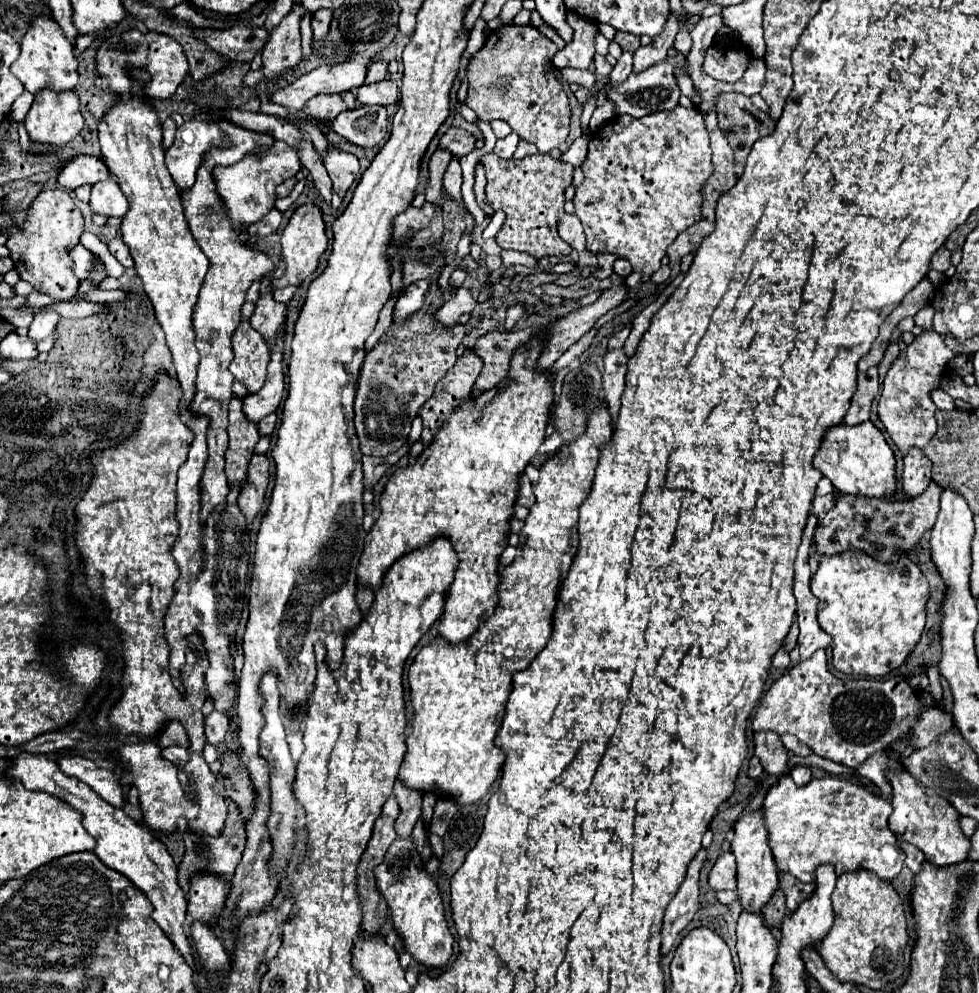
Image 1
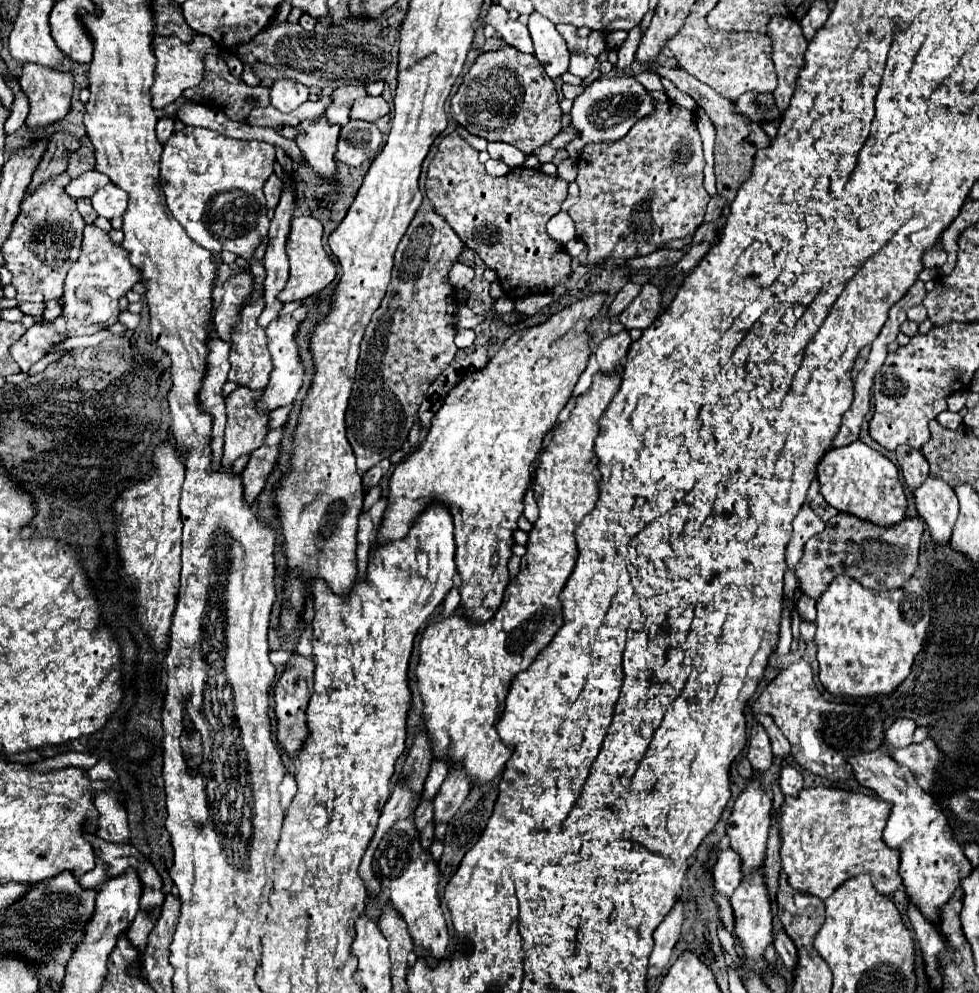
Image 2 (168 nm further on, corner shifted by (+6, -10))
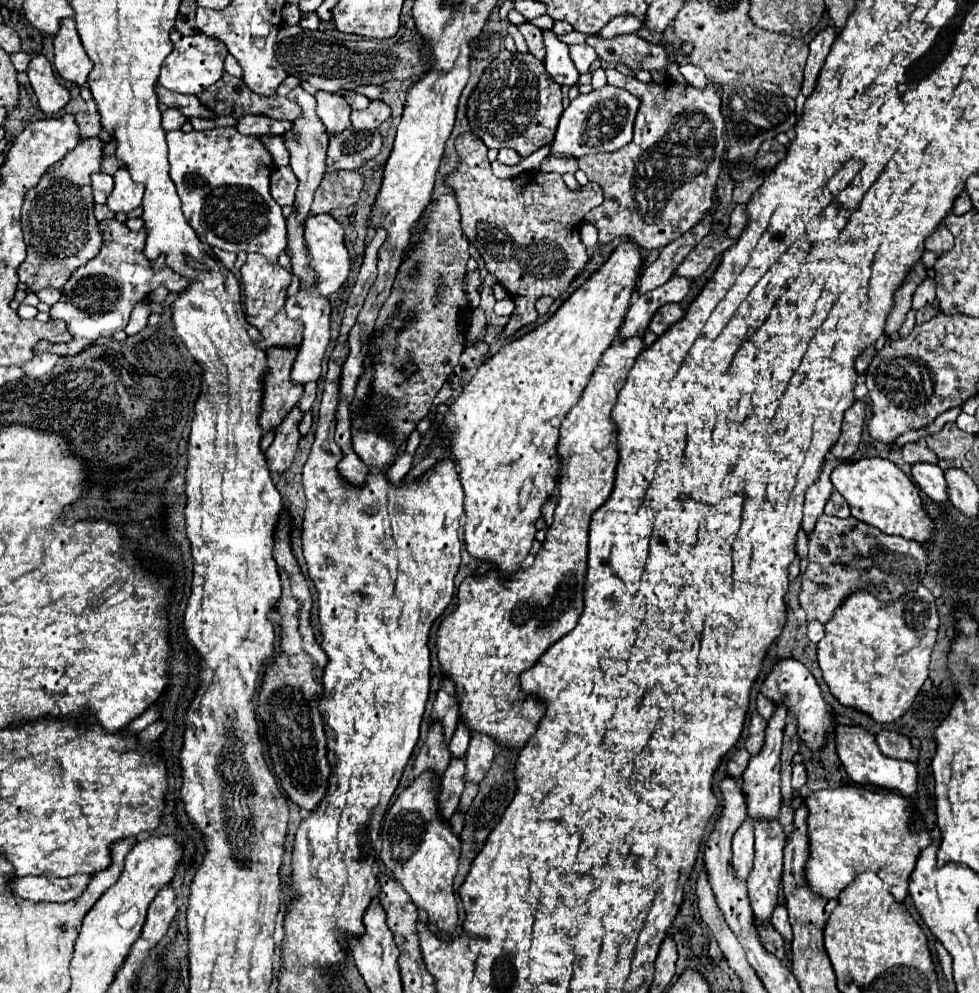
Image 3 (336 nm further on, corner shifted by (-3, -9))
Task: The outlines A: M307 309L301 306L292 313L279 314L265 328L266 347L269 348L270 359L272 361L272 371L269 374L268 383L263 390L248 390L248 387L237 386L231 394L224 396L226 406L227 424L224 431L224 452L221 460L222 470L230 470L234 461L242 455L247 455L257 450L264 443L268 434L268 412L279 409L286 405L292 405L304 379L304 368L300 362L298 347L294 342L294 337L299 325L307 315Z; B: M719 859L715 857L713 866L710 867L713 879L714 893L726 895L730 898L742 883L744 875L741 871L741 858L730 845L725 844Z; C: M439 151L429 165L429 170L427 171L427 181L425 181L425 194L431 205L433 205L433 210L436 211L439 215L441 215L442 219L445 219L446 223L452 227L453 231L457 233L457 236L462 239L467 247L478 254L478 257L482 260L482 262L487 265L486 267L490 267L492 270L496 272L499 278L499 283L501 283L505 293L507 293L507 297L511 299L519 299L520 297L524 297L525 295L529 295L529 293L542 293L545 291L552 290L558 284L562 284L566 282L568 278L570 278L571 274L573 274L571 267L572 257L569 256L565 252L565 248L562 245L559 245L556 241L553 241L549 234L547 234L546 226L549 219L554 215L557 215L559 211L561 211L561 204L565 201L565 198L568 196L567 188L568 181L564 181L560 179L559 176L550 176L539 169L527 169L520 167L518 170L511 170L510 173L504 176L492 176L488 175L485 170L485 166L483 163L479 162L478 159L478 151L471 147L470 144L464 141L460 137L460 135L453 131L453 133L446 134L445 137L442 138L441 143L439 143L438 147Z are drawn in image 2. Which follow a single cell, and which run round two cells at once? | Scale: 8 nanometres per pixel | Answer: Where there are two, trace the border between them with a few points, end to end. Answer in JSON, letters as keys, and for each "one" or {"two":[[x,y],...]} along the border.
{"A":{"two":[[262,390],[253,406],[267,413]]},"B":"one","C":"one"}

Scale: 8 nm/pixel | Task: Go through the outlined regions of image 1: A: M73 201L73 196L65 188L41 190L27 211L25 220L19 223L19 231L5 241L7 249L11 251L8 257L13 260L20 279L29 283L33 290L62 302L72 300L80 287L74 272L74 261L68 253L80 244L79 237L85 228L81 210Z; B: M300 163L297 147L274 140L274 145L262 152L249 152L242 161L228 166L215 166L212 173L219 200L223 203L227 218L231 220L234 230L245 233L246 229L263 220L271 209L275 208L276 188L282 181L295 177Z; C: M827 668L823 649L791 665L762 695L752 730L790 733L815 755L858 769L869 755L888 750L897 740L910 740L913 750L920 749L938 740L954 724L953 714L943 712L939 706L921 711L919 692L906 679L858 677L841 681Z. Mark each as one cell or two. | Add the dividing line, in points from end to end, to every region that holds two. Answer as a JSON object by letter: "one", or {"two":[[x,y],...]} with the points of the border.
{"A":"one","B":"one","C":"one"}

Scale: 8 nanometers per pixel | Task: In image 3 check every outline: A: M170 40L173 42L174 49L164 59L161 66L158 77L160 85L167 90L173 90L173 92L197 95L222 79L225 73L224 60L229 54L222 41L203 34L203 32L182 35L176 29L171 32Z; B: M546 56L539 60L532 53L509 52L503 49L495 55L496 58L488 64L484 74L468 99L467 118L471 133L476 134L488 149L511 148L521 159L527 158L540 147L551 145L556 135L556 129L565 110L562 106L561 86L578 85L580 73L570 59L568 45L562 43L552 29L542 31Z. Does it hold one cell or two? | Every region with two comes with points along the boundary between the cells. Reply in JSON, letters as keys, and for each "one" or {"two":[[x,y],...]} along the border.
{"A":"one","B":{"two":[[543,60],[546,72],[560,86]]}}

